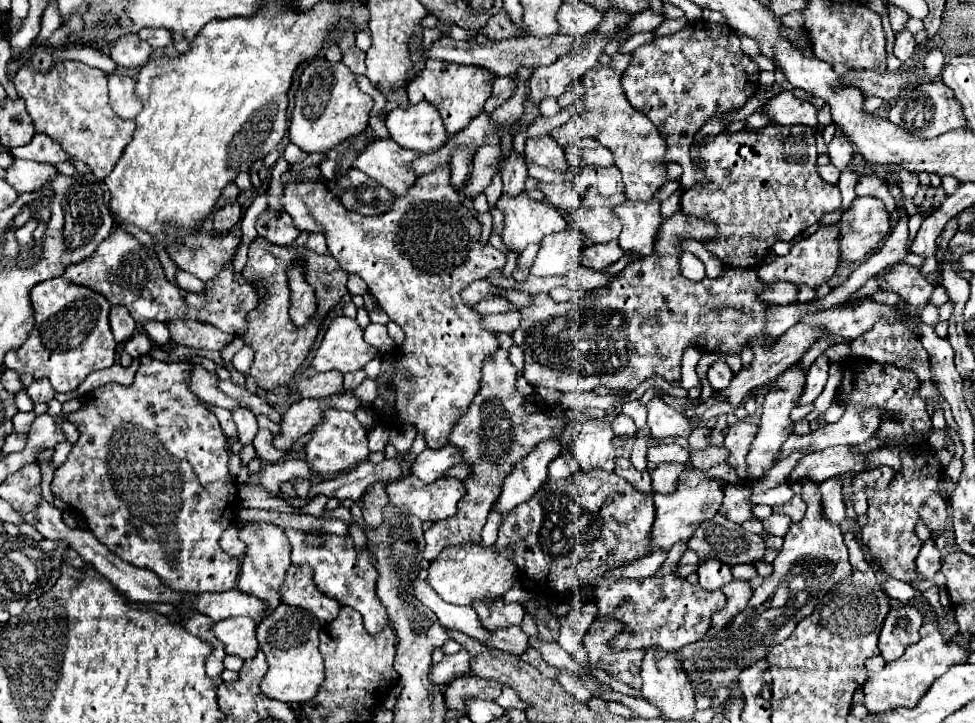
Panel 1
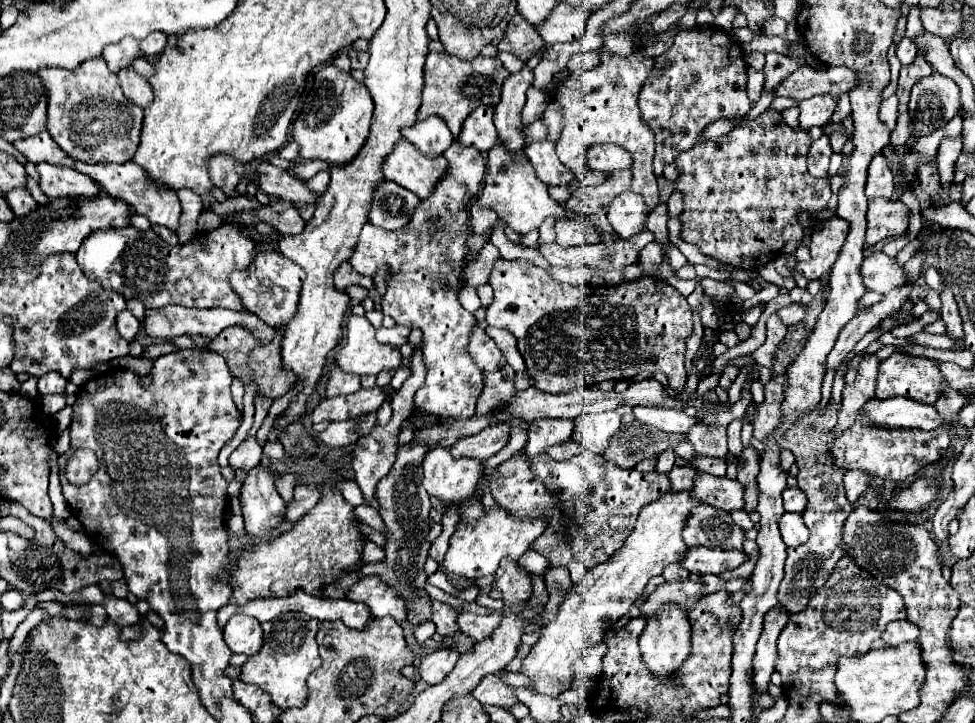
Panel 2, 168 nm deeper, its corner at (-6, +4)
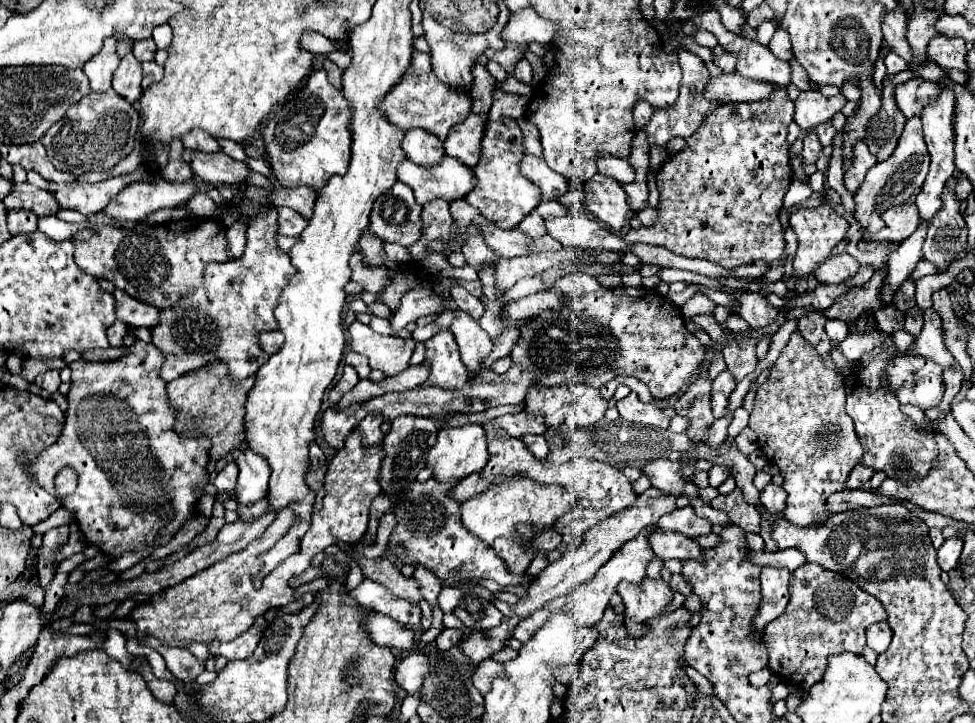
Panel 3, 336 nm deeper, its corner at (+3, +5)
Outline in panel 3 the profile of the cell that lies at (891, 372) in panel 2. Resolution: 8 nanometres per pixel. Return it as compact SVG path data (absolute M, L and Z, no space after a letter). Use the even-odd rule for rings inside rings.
M901 355L887 363L883 387L891 389L900 404L929 409L939 405L943 399L945 385L941 375L943 367L927 357Z

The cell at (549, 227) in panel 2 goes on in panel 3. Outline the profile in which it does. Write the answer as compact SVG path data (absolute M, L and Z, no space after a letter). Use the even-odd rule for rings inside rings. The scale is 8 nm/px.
M543 201L543 203L539 203L539 207L537 207L537 213L543 217L543 219L547 219L547 217L553 217L553 215L563 215L567 209L561 205L561 203L557 203L557 201Z

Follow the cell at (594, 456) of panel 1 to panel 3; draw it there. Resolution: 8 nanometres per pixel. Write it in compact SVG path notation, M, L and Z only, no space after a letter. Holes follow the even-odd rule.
M581 383L581 385L573 387L573 393L575 393L575 405L573 405L573 411L569 417L571 425L583 429L583 427L591 427L599 419L603 419L607 401L599 395L599 389L593 389L593 387Z

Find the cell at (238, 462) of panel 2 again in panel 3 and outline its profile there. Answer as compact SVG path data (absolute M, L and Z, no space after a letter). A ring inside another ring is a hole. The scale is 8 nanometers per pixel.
M235 461L227 463L227 465L219 471L219 475L217 475L217 479L215 479L217 491L225 491L225 493L233 495L235 483L237 483L237 471L239 471L239 467L237 467Z

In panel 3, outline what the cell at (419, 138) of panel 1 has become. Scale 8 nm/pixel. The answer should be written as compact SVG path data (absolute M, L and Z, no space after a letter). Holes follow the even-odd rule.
M411 129L405 133L403 151L413 163L423 165L423 167L437 165L441 157L445 155L441 139L435 139L435 135L423 129Z

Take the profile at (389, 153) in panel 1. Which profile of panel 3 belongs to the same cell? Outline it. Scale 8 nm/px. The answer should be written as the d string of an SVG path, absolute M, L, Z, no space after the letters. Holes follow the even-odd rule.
M443 157L437 167L419 167L409 159L403 159L397 169L397 181L409 185L419 205L431 199L461 199L475 187L473 169L465 167L453 157Z

